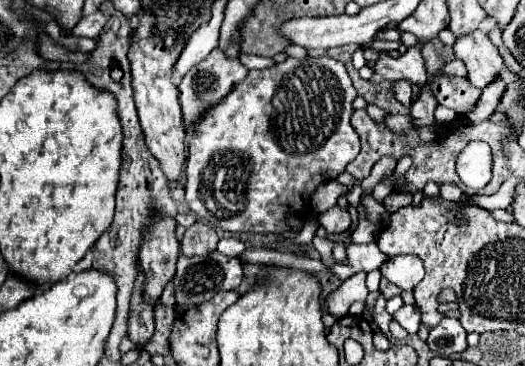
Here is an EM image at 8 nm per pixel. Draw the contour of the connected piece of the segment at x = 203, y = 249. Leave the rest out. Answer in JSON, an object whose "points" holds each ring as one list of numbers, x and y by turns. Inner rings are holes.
{"points":[[196,221,192,227,186,229,186,233,180,241,180,253,186,257,208,255,216,249,216,243,218,243,216,231,210,225]]}

